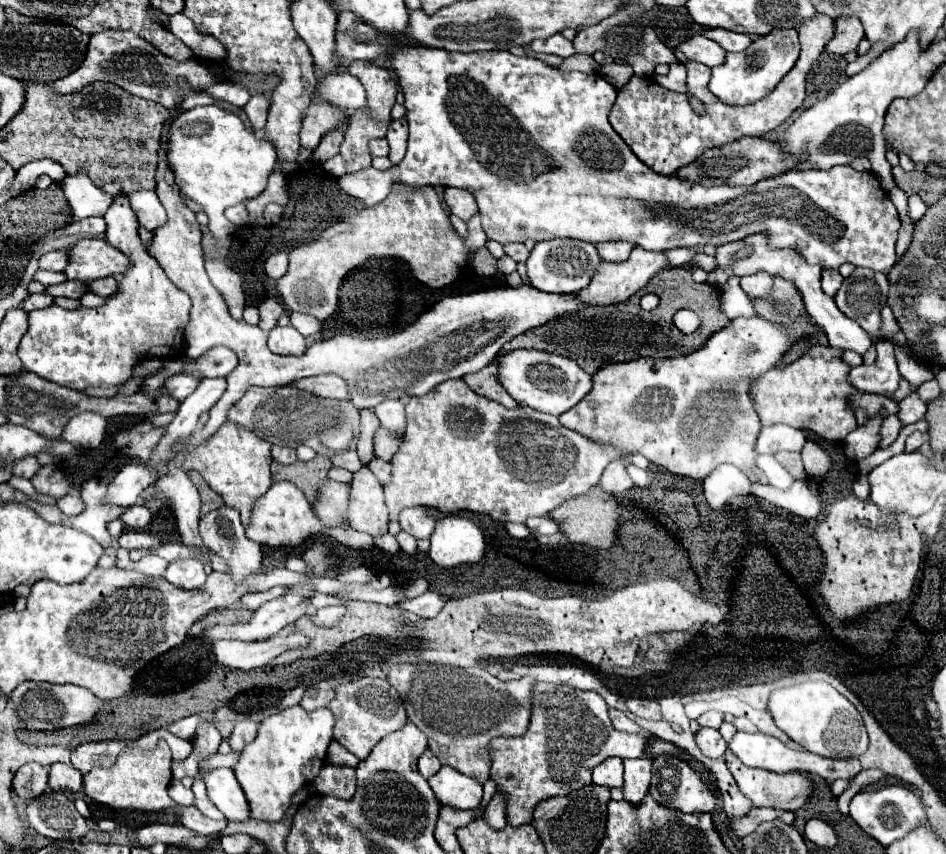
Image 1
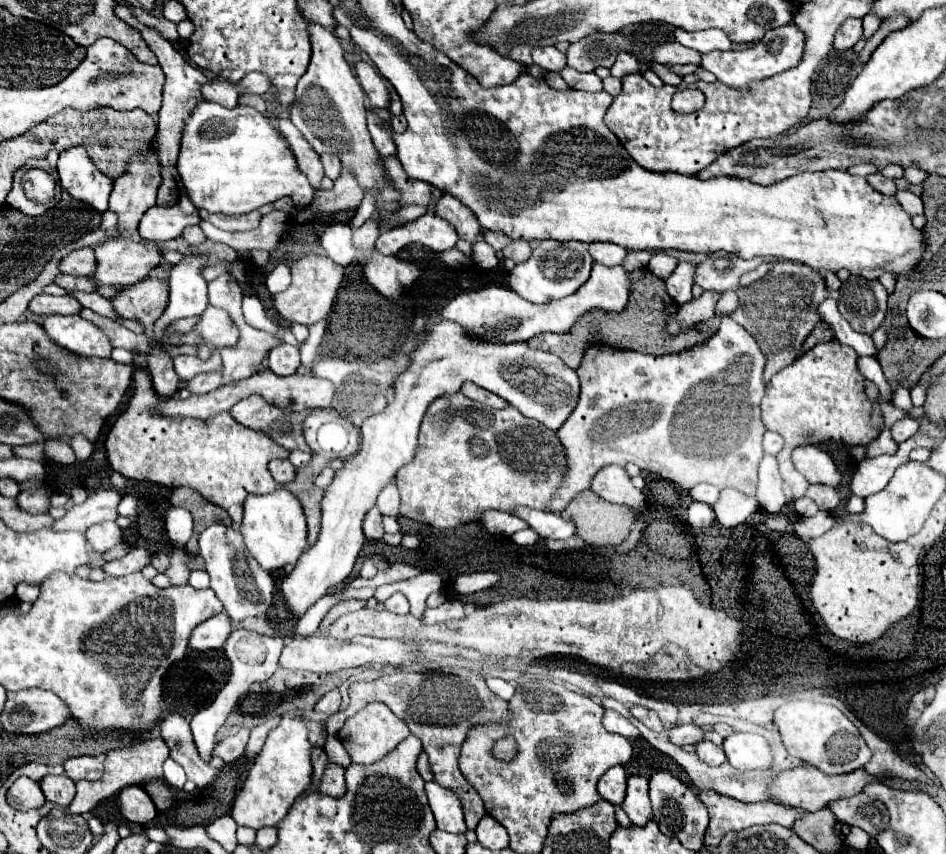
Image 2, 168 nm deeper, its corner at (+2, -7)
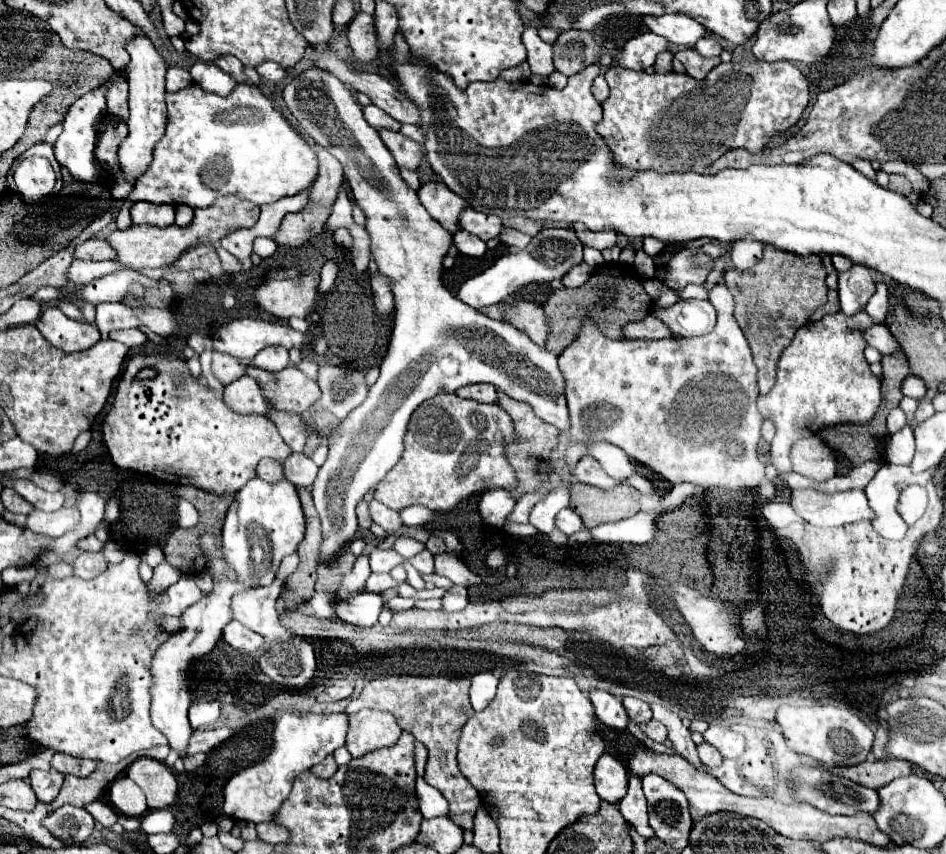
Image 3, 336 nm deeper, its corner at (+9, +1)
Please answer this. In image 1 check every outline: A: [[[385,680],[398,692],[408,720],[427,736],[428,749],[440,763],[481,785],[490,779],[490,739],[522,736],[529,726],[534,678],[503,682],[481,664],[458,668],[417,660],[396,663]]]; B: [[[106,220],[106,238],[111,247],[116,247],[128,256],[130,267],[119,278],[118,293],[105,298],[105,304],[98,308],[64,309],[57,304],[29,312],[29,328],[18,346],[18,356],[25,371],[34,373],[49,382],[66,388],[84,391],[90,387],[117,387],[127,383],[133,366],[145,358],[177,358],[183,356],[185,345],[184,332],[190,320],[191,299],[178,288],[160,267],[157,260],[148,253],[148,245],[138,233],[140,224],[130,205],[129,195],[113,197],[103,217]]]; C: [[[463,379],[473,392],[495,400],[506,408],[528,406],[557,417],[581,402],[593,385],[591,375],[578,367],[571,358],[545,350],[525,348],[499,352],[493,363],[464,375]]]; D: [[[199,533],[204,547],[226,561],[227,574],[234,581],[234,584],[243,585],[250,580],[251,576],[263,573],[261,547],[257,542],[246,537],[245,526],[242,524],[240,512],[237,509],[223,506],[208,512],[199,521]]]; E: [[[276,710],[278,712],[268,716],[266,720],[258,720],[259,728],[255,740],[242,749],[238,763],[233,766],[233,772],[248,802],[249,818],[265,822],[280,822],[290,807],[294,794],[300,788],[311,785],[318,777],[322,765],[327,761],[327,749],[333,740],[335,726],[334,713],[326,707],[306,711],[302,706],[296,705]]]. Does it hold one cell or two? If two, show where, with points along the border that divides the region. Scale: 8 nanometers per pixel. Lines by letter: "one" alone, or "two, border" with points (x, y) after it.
A: one
B: one
C: two, border (494, 362), (497, 381), (519, 404)
D: one
E: one

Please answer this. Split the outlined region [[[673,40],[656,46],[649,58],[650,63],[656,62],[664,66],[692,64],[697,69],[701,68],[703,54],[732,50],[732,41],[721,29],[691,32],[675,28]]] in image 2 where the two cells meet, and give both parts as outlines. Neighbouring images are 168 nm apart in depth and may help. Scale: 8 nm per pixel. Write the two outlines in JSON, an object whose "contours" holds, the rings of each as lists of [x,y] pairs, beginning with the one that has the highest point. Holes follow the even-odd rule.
{"contours":[[[[675,28],[673,40],[681,43],[684,47],[699,51],[702,54],[712,51],[732,50],[732,41],[721,29],[710,28],[691,32]]],[[[675,41],[659,44],[649,58],[650,63],[656,62],[664,66],[692,64],[696,69],[701,68],[702,60],[702,53]]]]}

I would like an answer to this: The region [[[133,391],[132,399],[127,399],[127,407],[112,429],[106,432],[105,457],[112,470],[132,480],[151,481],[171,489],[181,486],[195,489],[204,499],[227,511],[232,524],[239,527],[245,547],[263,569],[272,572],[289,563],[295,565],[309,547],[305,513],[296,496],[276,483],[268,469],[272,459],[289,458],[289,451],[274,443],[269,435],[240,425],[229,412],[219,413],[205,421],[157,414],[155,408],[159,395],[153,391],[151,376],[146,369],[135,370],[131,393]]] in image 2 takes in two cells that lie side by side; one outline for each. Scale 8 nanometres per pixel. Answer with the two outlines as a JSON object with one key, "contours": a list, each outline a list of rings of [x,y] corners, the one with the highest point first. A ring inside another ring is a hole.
{"contours":[[[[146,369],[135,370],[131,393],[133,391],[132,399],[127,399],[127,407],[123,409],[112,429],[106,432],[105,457],[113,471],[132,480],[151,481],[171,489],[181,486],[195,489],[204,499],[226,510],[236,527],[242,524],[243,505],[248,496],[273,493],[280,486],[270,474],[268,465],[272,459],[289,458],[289,451],[274,443],[269,435],[240,425],[229,412],[219,413],[205,421],[157,414],[155,408],[159,395],[153,391],[151,376]]],[[[278,486],[273,493],[250,495],[246,498],[243,505],[242,524],[239,529],[243,535],[245,547],[252,553],[253,558],[256,558],[257,563],[269,572],[284,568],[289,563],[295,565],[303,551],[309,547],[307,521],[302,505],[293,493],[281,486]]]]}

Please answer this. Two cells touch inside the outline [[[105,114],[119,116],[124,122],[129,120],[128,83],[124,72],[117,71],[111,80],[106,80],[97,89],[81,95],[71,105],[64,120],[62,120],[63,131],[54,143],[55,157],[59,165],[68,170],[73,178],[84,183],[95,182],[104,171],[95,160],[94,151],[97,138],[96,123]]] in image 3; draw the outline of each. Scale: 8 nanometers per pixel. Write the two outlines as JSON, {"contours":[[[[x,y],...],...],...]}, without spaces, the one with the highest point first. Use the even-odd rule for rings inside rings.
{"contours":[[[[117,71],[111,78],[109,88],[106,91],[108,114],[119,116],[122,121],[129,120],[128,83],[124,72]]],[[[106,80],[101,86],[93,91],[81,95],[65,116],[63,131],[54,143],[55,157],[59,165],[73,175],[73,178],[84,183],[95,182],[103,174],[103,168],[98,164],[94,157],[95,144],[97,138],[96,123],[102,115],[108,114],[106,91],[109,88],[111,80]]]]}

